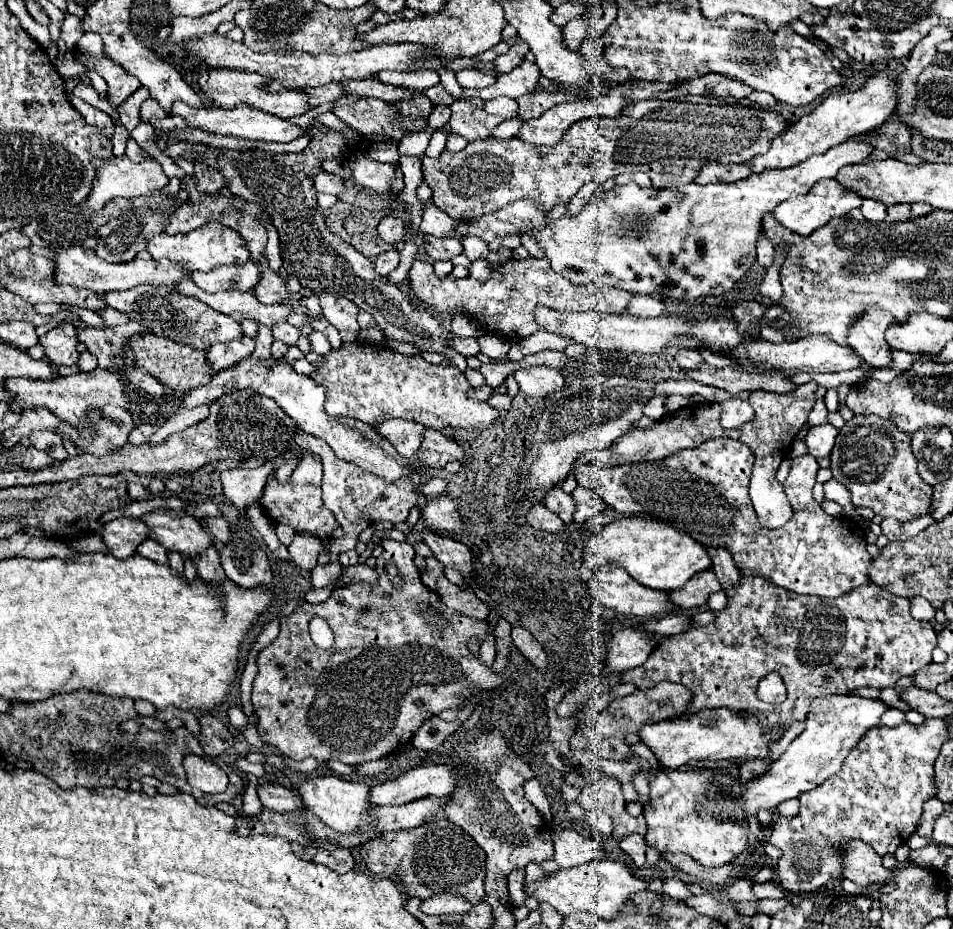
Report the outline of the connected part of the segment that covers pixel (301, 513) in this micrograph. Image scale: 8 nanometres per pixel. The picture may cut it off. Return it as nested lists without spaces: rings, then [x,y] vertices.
[[[304,455],[298,463],[298,467],[294,469],[294,473],[290,475],[290,479],[280,485],[274,475],[268,477],[268,483],[264,487],[264,493],[260,497],[260,505],[268,511],[268,515],[272,517],[274,523],[284,523],[294,527],[296,531],[306,531],[314,537],[320,539],[330,539],[334,529],[338,529],[340,525],[336,523],[336,517],[332,515],[332,511],[324,507],[322,500],[322,489],[320,489],[320,479],[322,479],[322,461],[318,455]]]

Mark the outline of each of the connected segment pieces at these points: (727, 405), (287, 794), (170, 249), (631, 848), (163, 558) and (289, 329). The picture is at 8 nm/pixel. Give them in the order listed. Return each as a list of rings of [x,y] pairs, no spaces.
[[[738,397],[722,401],[720,407],[722,407],[720,425],[726,427],[726,429],[742,427],[742,423],[746,423],[746,421],[750,421],[754,417],[752,405],[748,401],[744,401],[744,399],[738,399]]]
[[[262,785],[258,789],[258,795],[260,795],[260,801],[262,801],[264,809],[268,809],[268,811],[284,813],[284,811],[302,809],[302,803],[300,803],[296,791],[286,789],[282,785]]]
[[[216,221],[206,223],[204,227],[194,229],[188,235],[160,233],[148,241],[146,251],[156,261],[164,257],[170,261],[180,261],[188,271],[212,271],[212,267],[218,267],[218,265],[244,265],[250,261],[250,251],[244,239],[240,239],[240,235],[236,235],[236,231],[232,231],[230,227],[222,227],[222,223],[216,223]]]
[[[628,835],[626,839],[620,841],[620,849],[626,851],[632,861],[636,863],[636,867],[642,867],[646,863],[646,849],[648,849],[648,843],[642,835]]]
[[[146,539],[140,547],[138,547],[138,555],[148,557],[154,563],[166,565],[168,563],[168,551],[164,547],[160,547],[160,543],[156,543],[154,539]]]
[[[288,321],[276,323],[276,327],[272,327],[272,333],[274,333],[274,339],[284,341],[286,345],[296,345],[298,339],[300,339],[300,335],[302,335],[300,329],[294,327],[294,325],[290,325]]]

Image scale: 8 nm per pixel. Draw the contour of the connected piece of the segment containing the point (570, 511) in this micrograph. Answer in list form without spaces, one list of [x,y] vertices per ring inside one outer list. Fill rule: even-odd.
[[[552,487],[542,501],[552,513],[556,513],[564,523],[572,523],[572,515],[574,515],[574,499],[572,495],[564,493],[560,487]]]

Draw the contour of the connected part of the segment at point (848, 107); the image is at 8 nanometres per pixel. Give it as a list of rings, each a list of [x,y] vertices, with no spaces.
[[[880,73],[880,75],[872,75],[864,81],[862,89],[858,91],[836,91],[832,95],[828,95],[812,113],[806,113],[800,117],[800,121],[796,121],[794,125],[790,125],[786,131],[782,131],[774,141],[768,153],[752,157],[750,161],[744,163],[732,163],[732,165],[716,165],[716,163],[708,163],[702,167],[700,175],[696,177],[698,185],[710,185],[710,183],[734,183],[740,179],[746,179],[754,173],[762,173],[766,169],[786,169],[786,167],[794,167],[796,163],[802,163],[804,159],[824,153],[826,149],[844,143],[850,137],[856,135],[864,135],[876,127],[880,127],[880,123],[884,123],[892,111],[896,109],[898,103],[898,91],[900,85],[898,81],[890,75],[890,73]]]

